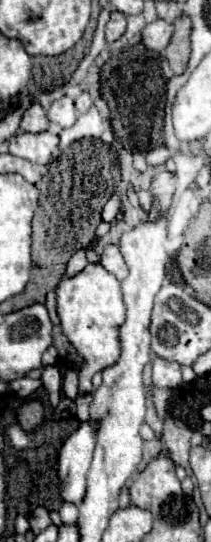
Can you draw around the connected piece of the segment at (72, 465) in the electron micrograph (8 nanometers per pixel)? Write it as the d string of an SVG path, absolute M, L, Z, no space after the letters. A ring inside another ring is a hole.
M97 420L83 422L65 440L59 452L59 482L61 482L61 498L65 502L79 504L85 496L87 472L93 460L97 430L99 430Z

